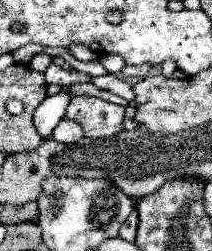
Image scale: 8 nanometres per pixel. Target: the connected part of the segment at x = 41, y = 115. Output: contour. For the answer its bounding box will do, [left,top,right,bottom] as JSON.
[33,88,71,138]

